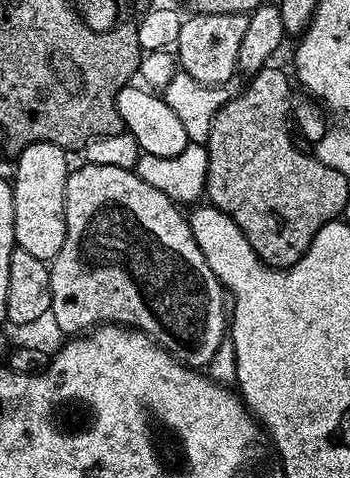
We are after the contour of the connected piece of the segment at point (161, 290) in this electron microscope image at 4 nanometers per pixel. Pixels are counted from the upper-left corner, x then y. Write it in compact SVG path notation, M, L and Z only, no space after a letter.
M95 160L92 166L79 166L70 171L67 176L65 188L65 224L67 235L65 244L61 244L61 252L50 263L51 268L51 313L50 317L64 330L64 335L78 336L88 330L104 324L118 324L130 326L132 330L139 330L148 334L162 350L167 350L178 362L192 368L207 368L210 360L217 353L217 348L225 341L225 331L229 326L229 314L223 310L223 298L225 291L219 285L219 277L211 271L197 240L191 231L191 224L186 213L182 214L180 207L168 196L157 188L153 188L145 180L141 180L134 169L126 170L117 166L110 166L101 160Z

